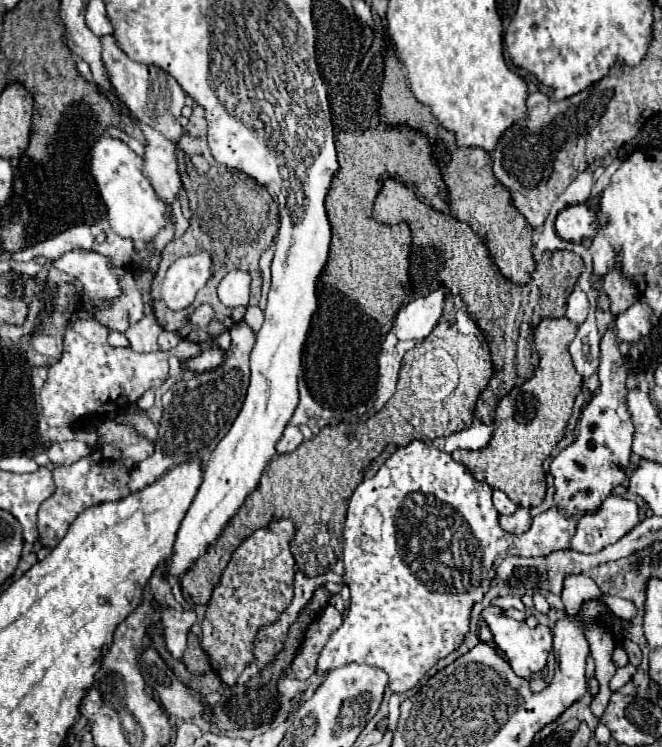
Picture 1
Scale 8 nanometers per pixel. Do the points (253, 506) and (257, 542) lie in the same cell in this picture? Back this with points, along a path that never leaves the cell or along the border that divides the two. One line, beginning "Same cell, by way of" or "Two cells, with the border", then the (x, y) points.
Two cells, with the border (233, 555), (234, 551), (252, 533), (255, 533), (258, 529), (268, 527), (272, 521), (283, 519)

